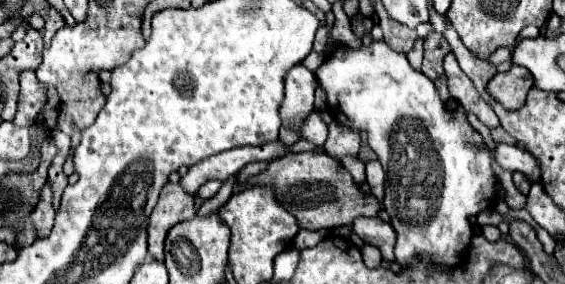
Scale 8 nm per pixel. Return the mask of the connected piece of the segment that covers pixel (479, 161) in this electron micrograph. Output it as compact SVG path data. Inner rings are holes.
M372 41L368 47L362 45L360 49L338 45L338 49L332 51L316 69L316 79L320 87L326 89L328 111L336 117L334 121L338 121L338 117L346 117L350 123L344 125L366 133L370 149L378 155L378 161L384 167L388 189L382 205L398 235L394 253L400 265L410 267L416 261L432 261L442 267L454 267L460 261L460 253L472 239L470 217L488 209L490 199L496 195L494 185L498 185L498 177L492 163L498 163L506 171L522 171L534 181L540 175L536 159L532 159L526 149L506 143L498 143L490 149L482 135L472 129L466 113L450 113L440 99L436 85L422 71L414 69L404 53L390 49L384 41Z

